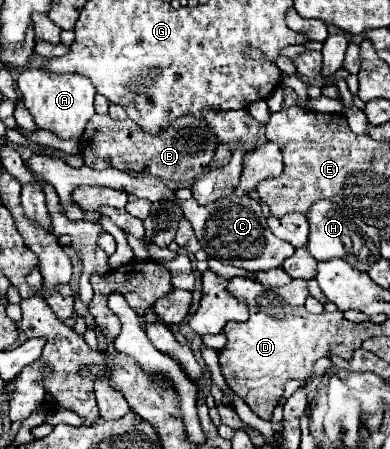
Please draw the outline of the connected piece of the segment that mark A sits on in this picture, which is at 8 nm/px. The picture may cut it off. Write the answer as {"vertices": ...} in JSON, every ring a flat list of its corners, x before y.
{"vertices":[[33,56,31,68,27,68,25,72,19,74,17,88,21,92,23,104,33,114,37,128,49,130,63,140,69,140,69,138,79,140,83,136,85,124,95,114,93,98,95,98,97,92,95,92,91,80,87,76,81,76,81,74,53,74,53,72,47,72,45,68,41,68,43,62,45,62,43,56]]}

